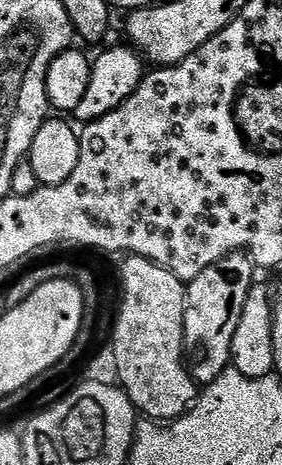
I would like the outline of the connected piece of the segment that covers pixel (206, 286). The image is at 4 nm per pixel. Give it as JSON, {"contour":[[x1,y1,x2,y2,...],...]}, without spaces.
{"contour":[[230,252,219,262,207,266,199,278,188,281,183,314,184,361,189,376,199,386,215,382,215,378,230,367,229,351,235,338,235,326,239,326,239,314,243,314,247,294,255,286,253,272,255,265,245,252]]}

